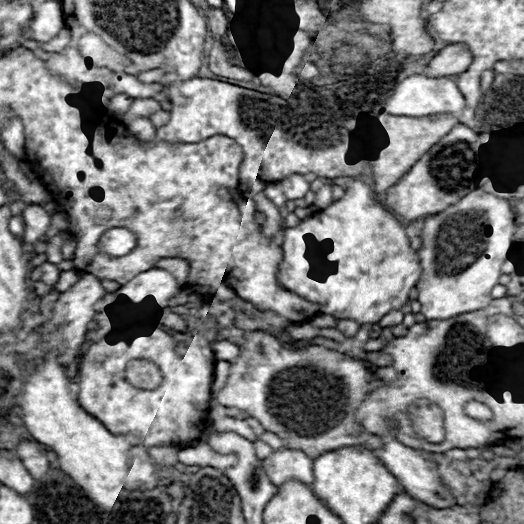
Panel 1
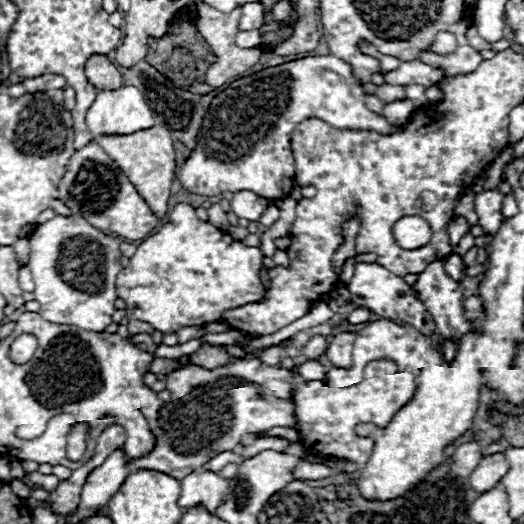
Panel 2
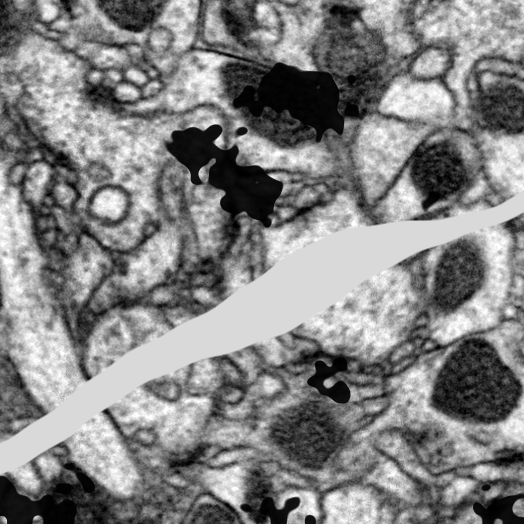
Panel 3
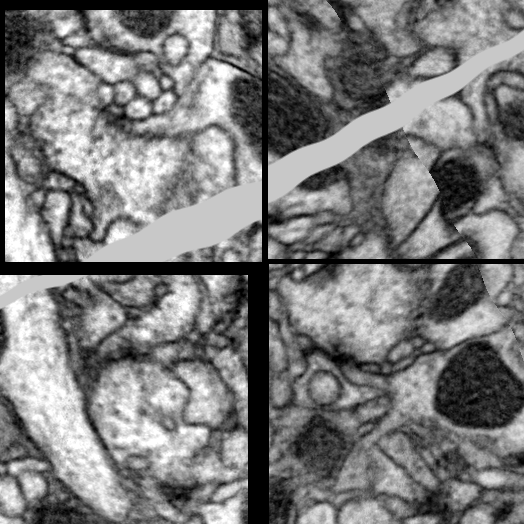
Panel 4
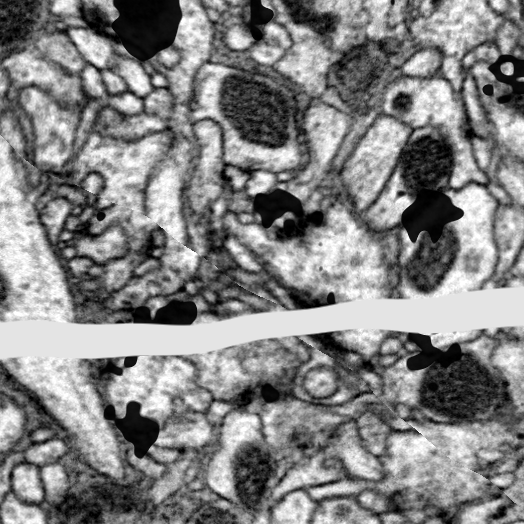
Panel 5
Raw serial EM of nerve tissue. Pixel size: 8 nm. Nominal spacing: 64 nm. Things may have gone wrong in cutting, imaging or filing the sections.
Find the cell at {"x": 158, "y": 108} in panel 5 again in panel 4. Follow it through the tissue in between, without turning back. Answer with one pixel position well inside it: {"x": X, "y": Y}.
{"x": 165, "y": 103}

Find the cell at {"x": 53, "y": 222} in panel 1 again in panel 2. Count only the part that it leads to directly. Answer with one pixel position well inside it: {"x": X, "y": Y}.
{"x": 464, "y": 207}

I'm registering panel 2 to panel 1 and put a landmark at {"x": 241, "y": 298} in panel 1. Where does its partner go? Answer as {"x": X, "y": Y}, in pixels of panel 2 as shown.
{"x": 303, "y": 317}

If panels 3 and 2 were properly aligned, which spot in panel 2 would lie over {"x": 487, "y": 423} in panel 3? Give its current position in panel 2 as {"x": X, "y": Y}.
{"x": 56, "y": 413}

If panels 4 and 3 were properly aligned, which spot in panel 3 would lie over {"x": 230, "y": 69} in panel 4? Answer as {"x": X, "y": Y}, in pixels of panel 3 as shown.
{"x": 216, "y": 56}

